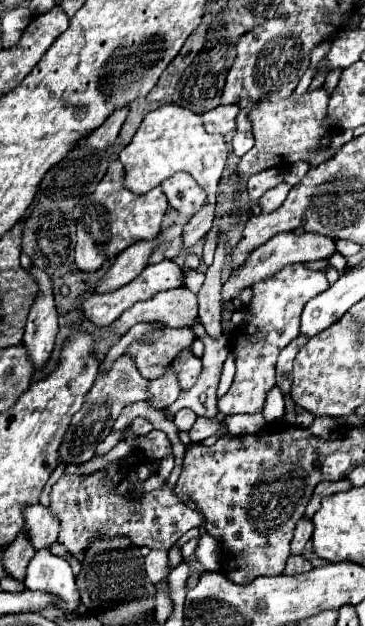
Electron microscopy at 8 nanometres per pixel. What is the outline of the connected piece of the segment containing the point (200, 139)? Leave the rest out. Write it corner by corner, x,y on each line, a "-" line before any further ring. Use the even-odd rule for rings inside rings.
167,104
149,112
143,118
133,140
119,154
119,160
125,166
125,186
135,194
145,194
153,190
175,172
187,172
211,196
211,208
203,208
199,216
191,218
185,224
183,234
181,234
183,248
179,254
183,254
183,250
197,244
211,228
213,210
215,210
215,190
225,170
227,156
229,154
227,154
225,138
221,134
207,134
199,114
187,112
187,108
179,108
175,104

